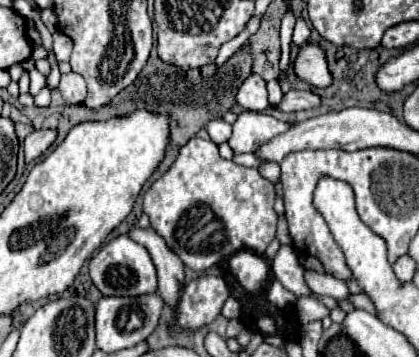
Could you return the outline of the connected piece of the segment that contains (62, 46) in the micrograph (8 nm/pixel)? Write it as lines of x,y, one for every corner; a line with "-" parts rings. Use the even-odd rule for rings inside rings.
54,32
54,56
56,56
56,60
58,62
68,60
70,52
72,52
72,40
62,32

